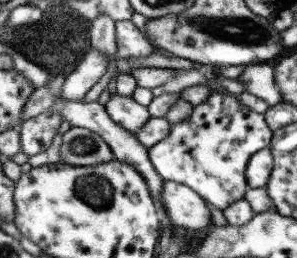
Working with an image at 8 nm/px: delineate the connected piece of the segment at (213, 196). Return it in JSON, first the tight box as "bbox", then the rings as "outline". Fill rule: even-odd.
{"bbox":[148,90,273,210],"outline":[[[214,90],[202,105],[194,106],[190,118],[171,123],[170,134],[148,148],[148,154],[156,172],[164,181],[186,185],[212,206],[224,210],[233,202],[244,199],[244,193],[249,188],[245,177],[248,161],[252,154],[269,146],[272,135],[273,130],[267,125],[264,113],[252,112],[237,100],[237,96]]]}

